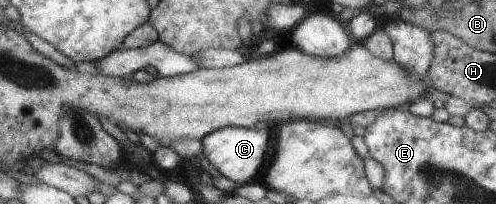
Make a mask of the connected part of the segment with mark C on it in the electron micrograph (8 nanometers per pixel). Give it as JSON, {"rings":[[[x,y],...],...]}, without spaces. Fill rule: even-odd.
{"rings":[[[221,127],[203,136],[200,141],[200,156],[207,159],[221,176],[229,178],[236,185],[245,184],[249,180],[257,178],[257,172],[261,172],[265,168],[263,162],[265,162],[265,154],[269,150],[269,132],[267,130],[255,130],[253,127]]]}

